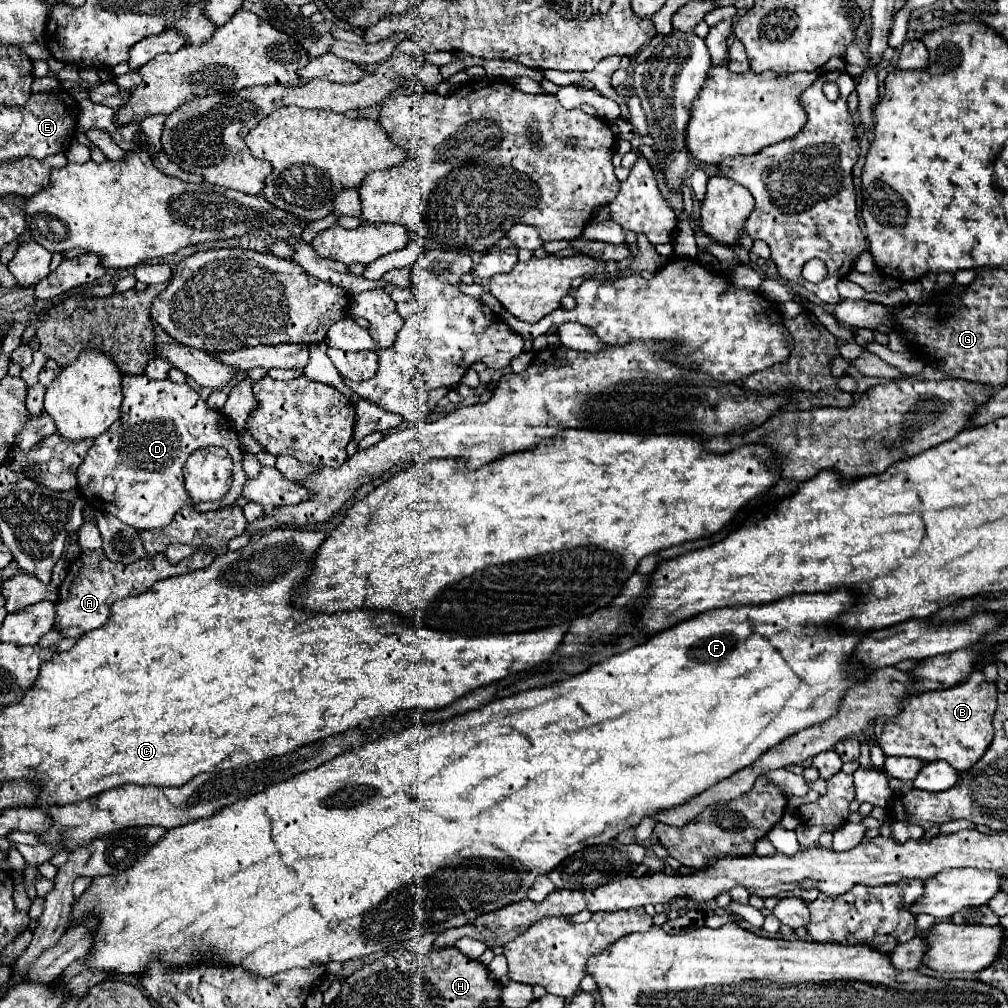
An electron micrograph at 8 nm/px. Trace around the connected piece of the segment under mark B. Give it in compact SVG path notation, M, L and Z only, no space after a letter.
M974 672L966 682L948 690L922 692L906 700L896 718L878 718L874 736L886 756L912 756L922 762L944 760L954 770L968 770L990 746L994 738L992 718L996 712L996 684L986 682L982 672Z

